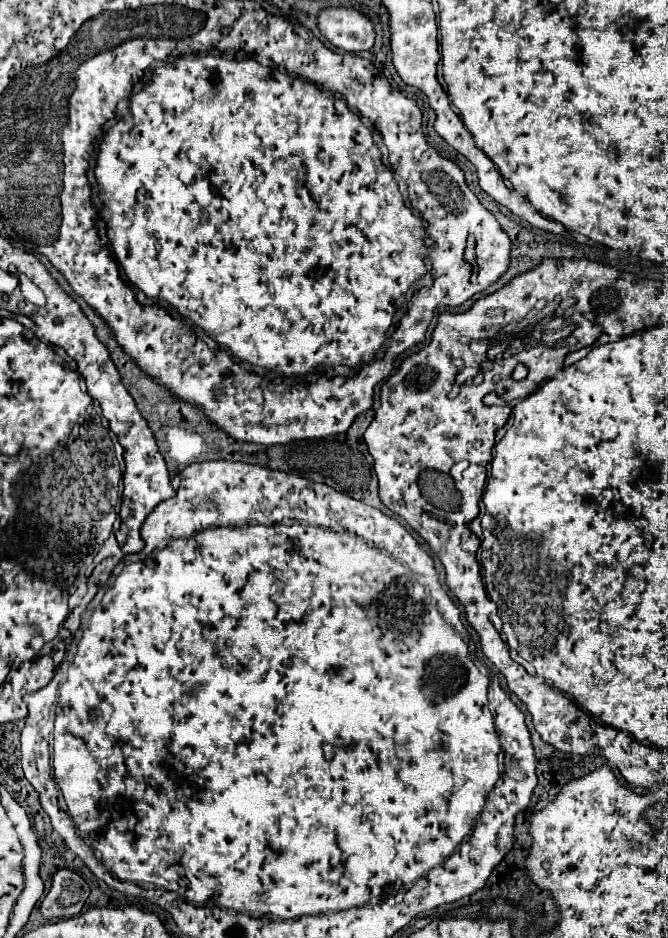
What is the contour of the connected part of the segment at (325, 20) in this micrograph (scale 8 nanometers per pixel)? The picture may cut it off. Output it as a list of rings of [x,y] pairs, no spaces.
[[[326,7],[318,13],[320,33],[338,49],[360,53],[372,49],[376,31],[372,21],[352,7]]]

